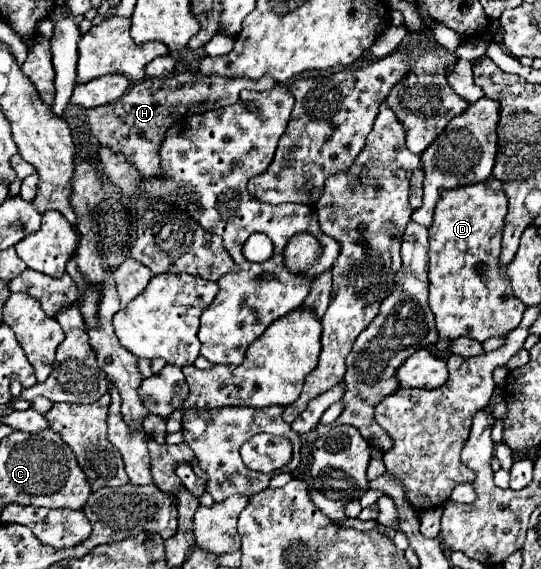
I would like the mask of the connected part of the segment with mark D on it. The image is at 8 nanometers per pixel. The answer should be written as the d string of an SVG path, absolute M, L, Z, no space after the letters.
M494 178L484 180L480 184L462 186L456 190L446 190L440 196L440 202L434 212L434 222L430 226L430 310L436 318L436 330L440 338L460 338L468 336L472 340L484 342L494 336L504 336L508 330L516 328L522 320L524 304L516 300L510 288L510 278L506 268L500 266L500 240L504 228L508 200L504 198L504 190L500 182Z

